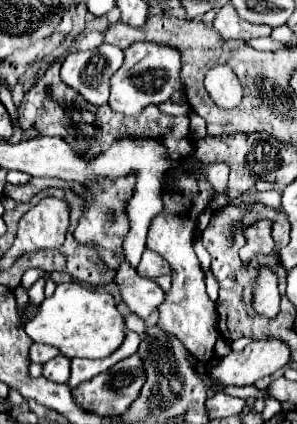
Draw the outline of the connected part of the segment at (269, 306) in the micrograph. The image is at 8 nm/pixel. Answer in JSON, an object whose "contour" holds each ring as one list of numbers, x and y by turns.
{"contour":[[258,266,258,276,252,288,252,308,264,318,274,318,280,312,278,276,268,266]]}

